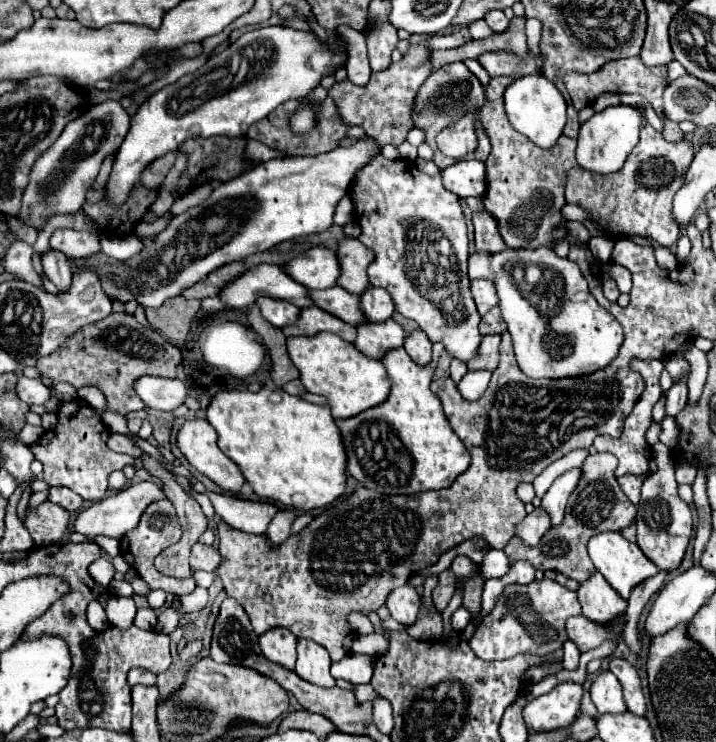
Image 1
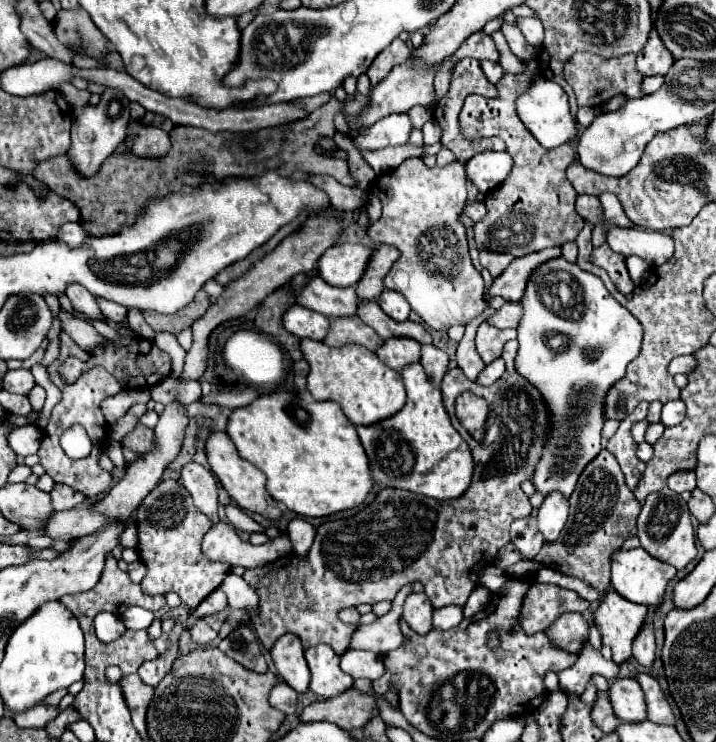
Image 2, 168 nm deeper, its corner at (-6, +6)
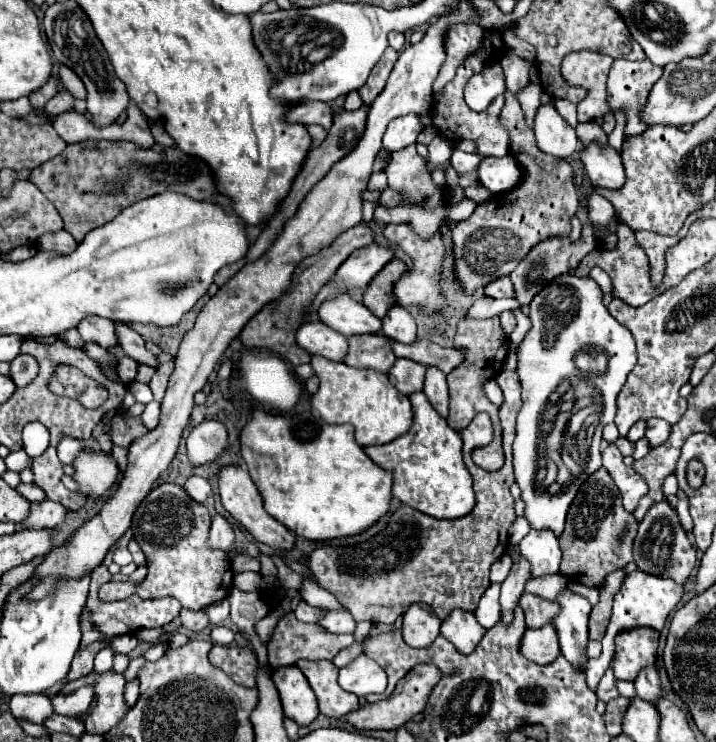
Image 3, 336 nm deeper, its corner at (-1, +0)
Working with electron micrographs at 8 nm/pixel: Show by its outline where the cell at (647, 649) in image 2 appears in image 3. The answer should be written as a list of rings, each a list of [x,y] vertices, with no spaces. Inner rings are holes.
[[[644,667],[636,681],[636,693],[640,699],[644,701],[650,701],[650,703],[656,703],[656,699],[660,697],[660,679],[658,679],[658,673],[654,667]]]

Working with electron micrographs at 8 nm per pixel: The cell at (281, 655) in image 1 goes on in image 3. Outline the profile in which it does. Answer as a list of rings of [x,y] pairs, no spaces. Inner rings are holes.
[[[278,667],[278,671],[272,671],[272,681],[280,693],[282,709],[288,717],[292,717],[298,725],[308,725],[316,719],[316,695],[298,667]]]

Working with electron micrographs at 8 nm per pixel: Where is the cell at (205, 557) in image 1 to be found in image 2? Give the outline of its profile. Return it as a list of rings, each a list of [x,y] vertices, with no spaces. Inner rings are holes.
[[[219,521],[203,537],[203,553],[213,561],[227,561],[231,567],[241,565],[245,569],[253,569],[289,555],[291,541],[289,537],[277,537],[267,541],[265,545],[251,545],[241,541],[237,531],[229,523]]]

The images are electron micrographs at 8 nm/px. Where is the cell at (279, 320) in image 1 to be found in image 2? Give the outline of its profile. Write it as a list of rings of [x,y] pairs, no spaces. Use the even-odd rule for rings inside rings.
[[[293,305],[285,317],[283,317],[285,329],[297,335],[299,339],[313,339],[323,341],[329,333],[329,319],[325,315],[319,315],[315,311],[309,311],[307,307]]]

